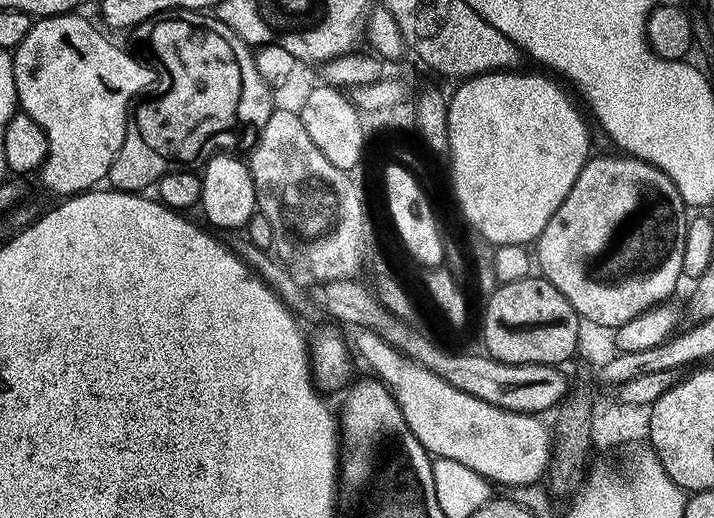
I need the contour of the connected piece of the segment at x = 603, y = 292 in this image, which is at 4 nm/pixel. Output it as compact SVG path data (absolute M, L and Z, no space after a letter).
M593 155L589 159L588 163L584 165L584 169L578 174L570 194L566 194L566 198L558 206L558 210L554 210L550 222L546 222L542 234L534 244L534 260L537 265L540 263L540 268L538 268L539 275L549 280L572 303L579 316L612 329L622 327L624 323L630 322L635 316L641 315L644 311L648 311L656 305L665 303L669 299L668 295L675 290L676 283L682 280L684 276L683 255L686 249L687 226L690 221L690 212L685 205L682 194L678 194L678 186L667 174L655 168L654 165L648 164L644 160L639 160L637 156L615 155Z

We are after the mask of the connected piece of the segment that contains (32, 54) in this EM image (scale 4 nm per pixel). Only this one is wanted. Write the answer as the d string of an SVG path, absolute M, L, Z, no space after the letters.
M70 11L39 17L30 26L30 34L26 34L12 52L19 107L42 126L48 143L48 153L38 169L38 177L45 190L53 192L56 198L91 192L99 180L107 181L110 166L118 150L122 150L130 109L141 95L139 92L154 84L153 69L143 59L135 60L126 49L107 40L86 17L76 15L80 14Z

